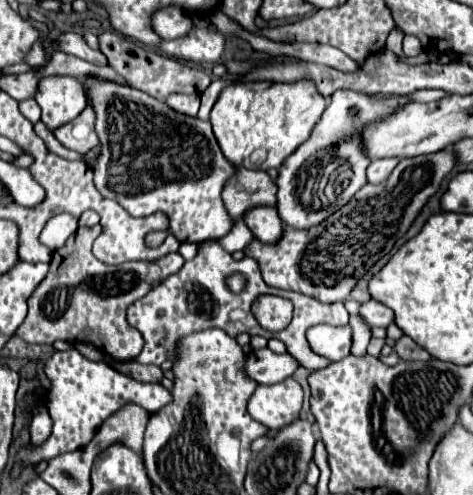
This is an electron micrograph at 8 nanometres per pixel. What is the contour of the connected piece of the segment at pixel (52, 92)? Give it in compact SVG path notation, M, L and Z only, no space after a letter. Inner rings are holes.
M42 77L34 95L42 109L42 123L54 131L76 119L88 103L84 89L86 85L76 77Z

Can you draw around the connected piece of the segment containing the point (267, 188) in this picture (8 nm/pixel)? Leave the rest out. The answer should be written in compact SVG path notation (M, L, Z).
M236 167L236 173L226 181L222 189L222 201L232 219L240 221L244 209L252 205L276 205L276 185L266 171L254 171Z

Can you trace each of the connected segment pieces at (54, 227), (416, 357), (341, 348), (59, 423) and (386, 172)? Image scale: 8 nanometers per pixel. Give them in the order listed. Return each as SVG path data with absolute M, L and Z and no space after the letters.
M60 213L60 215L52 217L46 223L46 227L44 227L42 235L40 235L40 243L44 243L50 251L54 251L60 245L64 245L64 241L76 231L76 227L78 227L76 217L72 217L70 213Z
M402 335L396 341L394 351L400 359L408 359L408 361L428 361L428 359L432 359L432 357L428 357L428 353L424 353L424 349L418 349L418 345L406 335Z
M314 325L306 331L306 339L310 349L328 359L330 363L340 361L350 353L352 331L350 327L330 327L330 325Z
M76 349L56 351L52 357L46 359L44 373L50 379L50 390L45 404L52 415L54 427L50 437L42 445L28 443L16 453L16 461L10 471L12 479L16 479L22 473L22 469L28 465L36 465L60 453L76 451L88 445L92 439L92 433L96 433L96 429L100 427L100 421L116 413L116 409L120 409L128 401L138 403L148 413L156 413L160 407L164 407L170 401L170 391L164 389L160 383L138 383L130 377L122 377L108 363L90 361L82 357Z
M386 157L386 159L376 159L370 163L368 167L368 181L370 183L380 183L386 181L386 177L390 177L392 169L398 165L400 159L396 157Z

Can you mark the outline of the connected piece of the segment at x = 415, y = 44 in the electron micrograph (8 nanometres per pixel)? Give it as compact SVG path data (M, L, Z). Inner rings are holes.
M406 35L404 37L404 54L407 57L415 57L423 52L423 47L417 37Z

